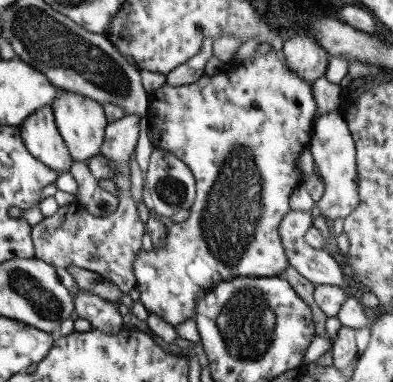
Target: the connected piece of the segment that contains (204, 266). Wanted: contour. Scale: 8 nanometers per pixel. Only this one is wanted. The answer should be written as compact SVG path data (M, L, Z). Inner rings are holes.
M271 50L266 55L258 55L254 51L248 58L242 60L240 65L227 66L223 71L208 76L206 79L196 80L188 85L172 86L166 83L157 87L155 91L148 93L148 109L150 113L150 139L152 146L156 150L175 155L191 171L195 181L195 198L189 207L188 218L182 222L173 223L167 227L165 243L160 248L152 247L152 251L138 251L134 262L132 262L132 273L134 273L135 289L138 291L138 301L142 303L148 315L156 315L159 319L170 326L178 325L182 321L194 319L196 311L196 300L206 290L212 289L214 285L228 281L233 278L260 278L260 277L281 277L282 272L288 268L285 250L282 248L278 226L280 220L288 213L288 196L294 189L296 190L302 183L301 176L297 168L297 159L309 142L311 127L313 126L316 106L312 98L312 82L300 79L292 73L286 66L281 50Z

